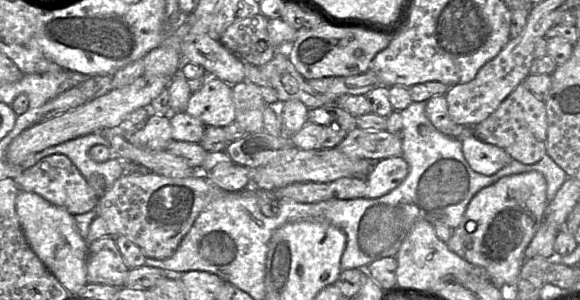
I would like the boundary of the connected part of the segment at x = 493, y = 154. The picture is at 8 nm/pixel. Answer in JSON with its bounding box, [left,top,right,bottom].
[461,133,513,175]

